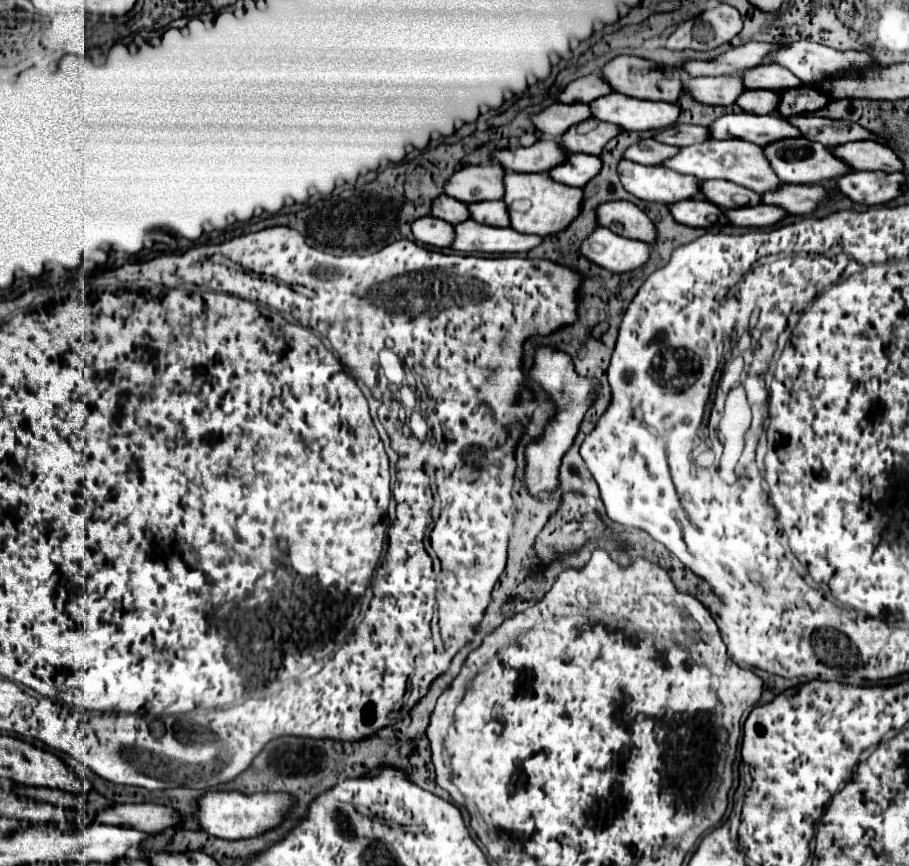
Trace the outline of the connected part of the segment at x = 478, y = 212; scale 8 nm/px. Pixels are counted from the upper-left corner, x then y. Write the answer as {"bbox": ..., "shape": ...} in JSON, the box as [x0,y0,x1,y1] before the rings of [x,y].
{"bbox":[467,200,509,226],"shape":[[[503,200],[473,202],[473,204],[467,204],[467,210],[475,222],[481,222],[487,226],[509,226],[507,206],[503,206]]]}

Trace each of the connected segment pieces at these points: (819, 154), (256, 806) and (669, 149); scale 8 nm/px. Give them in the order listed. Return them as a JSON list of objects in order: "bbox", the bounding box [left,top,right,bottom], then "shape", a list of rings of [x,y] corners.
[{"bbox":[763,136,851,184],"shape":[[[801,136],[769,142],[767,146],[763,146],[763,154],[769,160],[773,172],[779,176],[779,180],[787,184],[819,184],[829,178],[837,178],[841,174],[851,172],[847,166],[841,166],[843,162],[831,158],[831,152],[827,148],[823,148],[817,142],[809,142],[807,138]]]},{"bbox":[195,790,291,840],"shape":[[[207,790],[195,800],[195,818],[199,828],[215,838],[225,840],[239,840],[239,838],[253,838],[269,828],[275,828],[283,812],[291,806],[289,794],[241,794],[241,792],[217,792]]]},{"bbox":[623,138,679,166],"shape":[[[647,138],[647,140],[641,140],[641,142],[633,144],[633,146],[629,146],[623,152],[623,158],[631,160],[631,162],[637,162],[637,164],[653,166],[653,164],[663,162],[663,158],[669,158],[675,150],[679,150],[679,148],[655,142],[653,138]]]}]

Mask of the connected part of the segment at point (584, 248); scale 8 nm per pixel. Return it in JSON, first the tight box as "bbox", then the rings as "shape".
{"bbox":[579,226,649,272],"shape":[[[595,226],[593,232],[583,238],[579,250],[581,256],[611,272],[635,270],[649,258],[649,246],[645,242],[627,240],[603,226]]]}

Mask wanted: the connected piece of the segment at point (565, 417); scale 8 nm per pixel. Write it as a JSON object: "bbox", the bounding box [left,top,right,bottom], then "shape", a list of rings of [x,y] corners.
{"bbox":[525,346,600,500],"shape":[[[539,346],[535,352],[534,364],[528,372],[531,381],[537,381],[545,389],[545,392],[551,396],[551,400],[557,407],[557,412],[545,426],[543,434],[537,436],[531,446],[527,446],[525,450],[525,488],[527,492],[535,498],[535,500],[543,500],[543,494],[555,494],[559,490],[559,468],[561,468],[561,460],[567,454],[567,450],[571,448],[579,426],[583,422],[585,412],[593,406],[600,388],[600,382],[594,378],[586,378],[579,376],[573,368],[573,360],[571,356],[565,352],[559,352],[551,346]]]}

